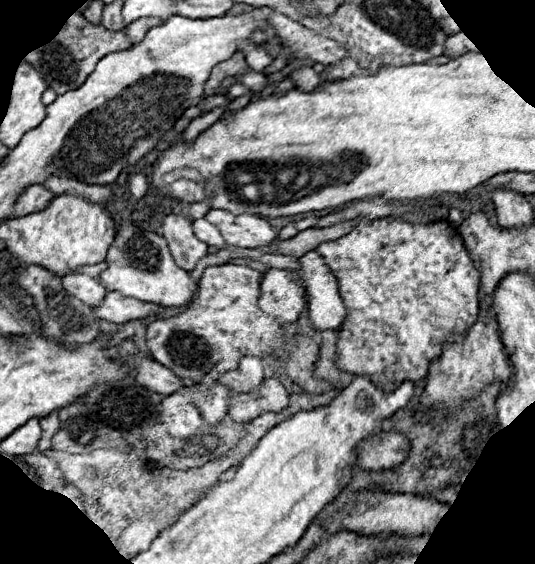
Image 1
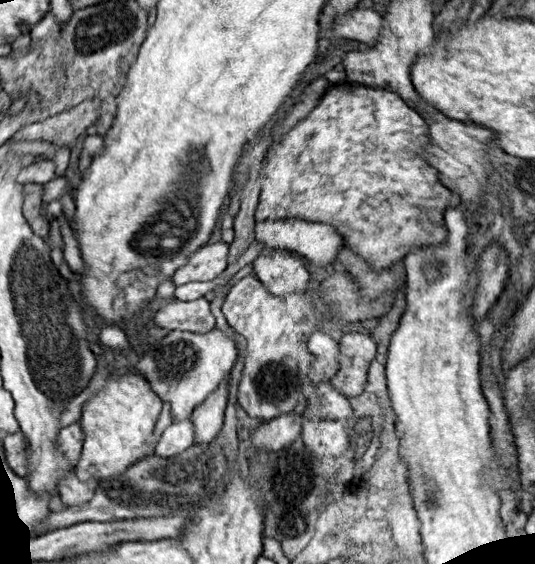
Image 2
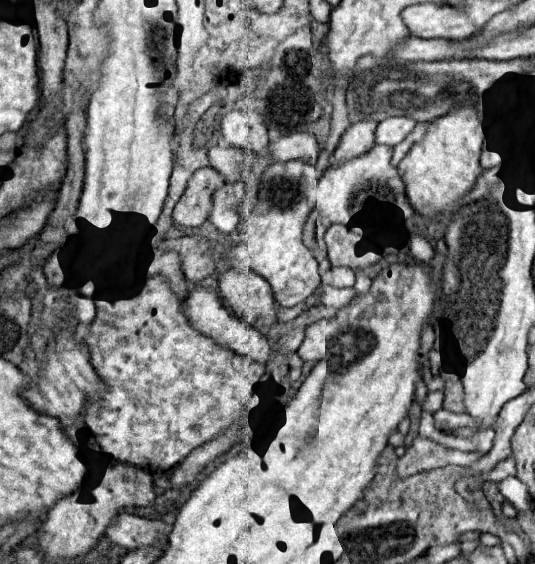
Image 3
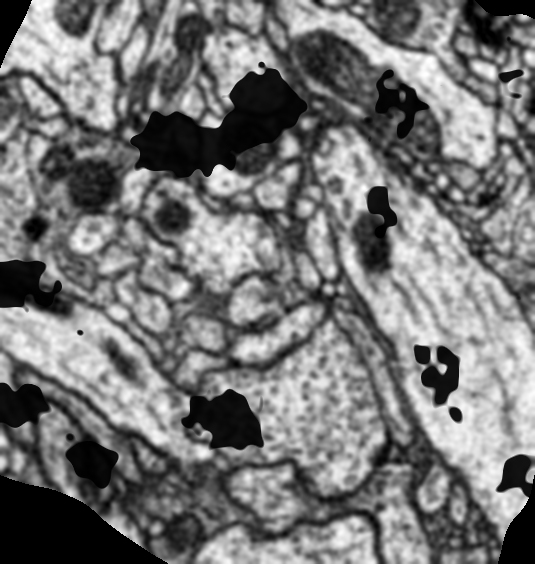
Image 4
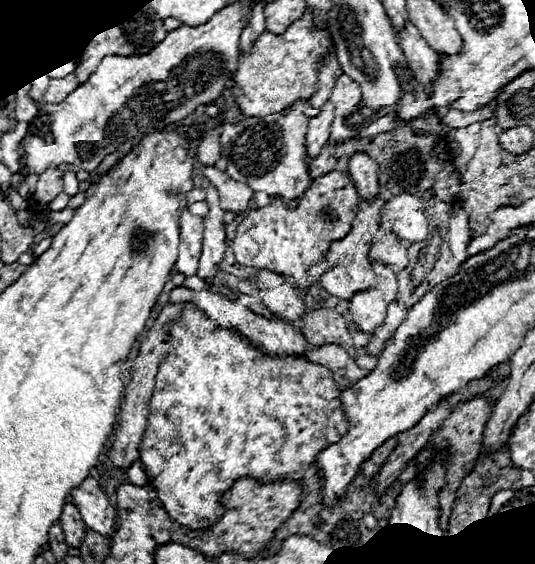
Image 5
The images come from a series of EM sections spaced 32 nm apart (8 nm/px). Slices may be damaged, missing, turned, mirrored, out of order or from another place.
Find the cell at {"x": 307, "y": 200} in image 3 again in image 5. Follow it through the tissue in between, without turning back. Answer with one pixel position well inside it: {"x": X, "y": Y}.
{"x": 275, "y": 237}

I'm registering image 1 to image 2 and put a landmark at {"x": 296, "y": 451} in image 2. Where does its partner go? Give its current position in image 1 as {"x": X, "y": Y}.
{"x": 149, "y": 398}

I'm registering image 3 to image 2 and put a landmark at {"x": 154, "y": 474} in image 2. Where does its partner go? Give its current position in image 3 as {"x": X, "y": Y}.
{"x": 421, "y": 102}

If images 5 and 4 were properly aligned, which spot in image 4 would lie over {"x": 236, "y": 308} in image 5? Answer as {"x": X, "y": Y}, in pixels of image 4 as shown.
{"x": 288, "y": 318}

